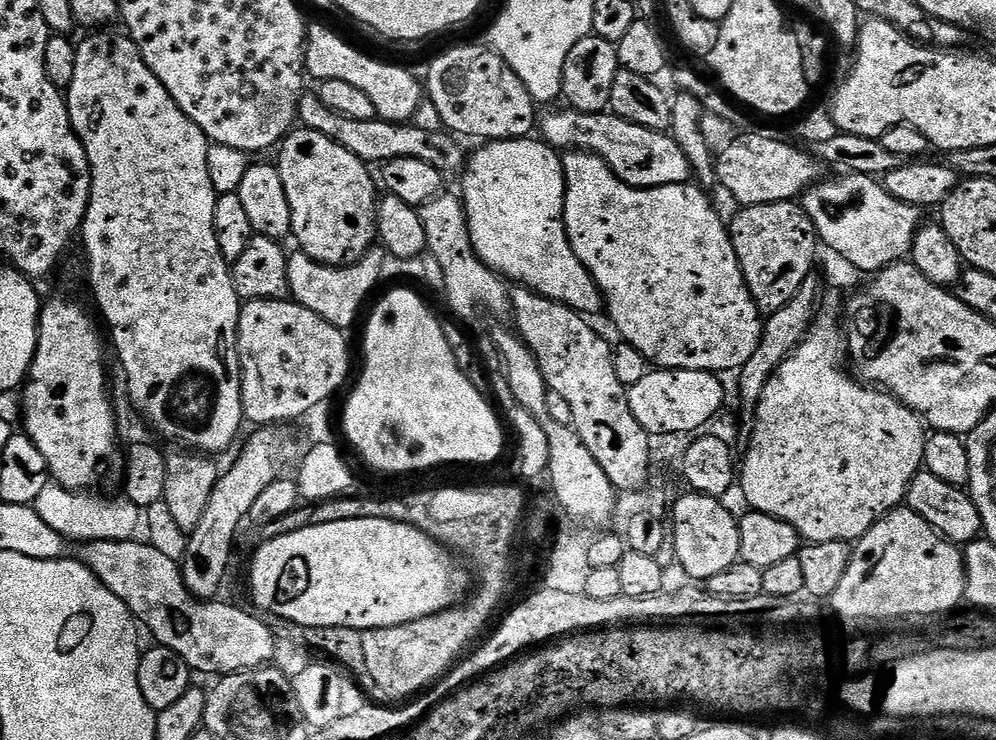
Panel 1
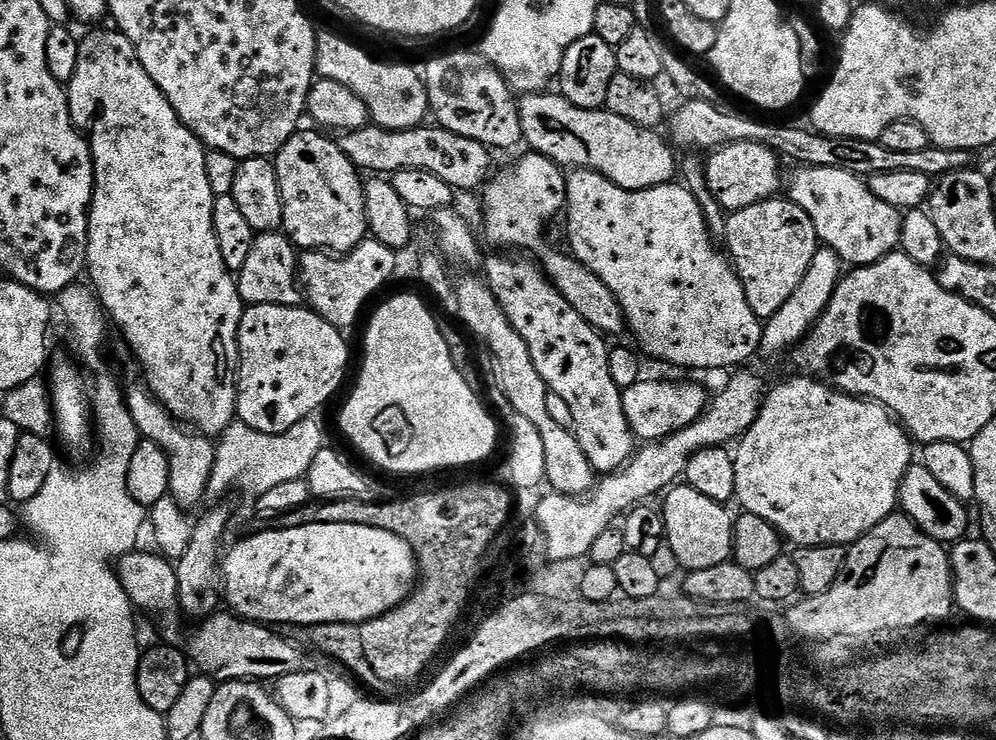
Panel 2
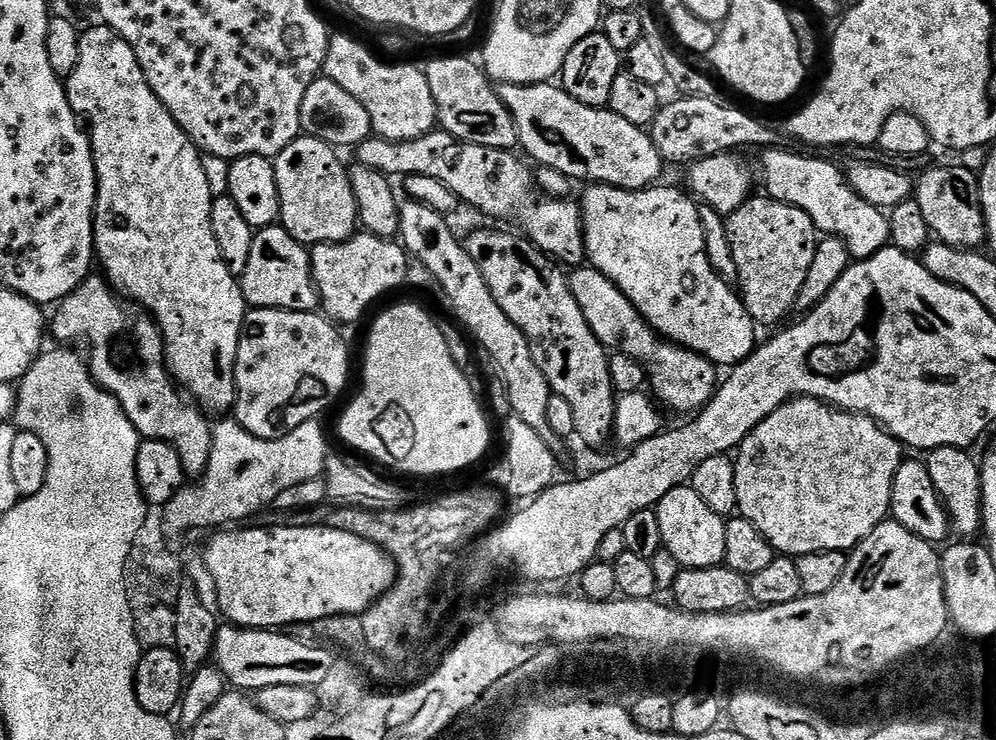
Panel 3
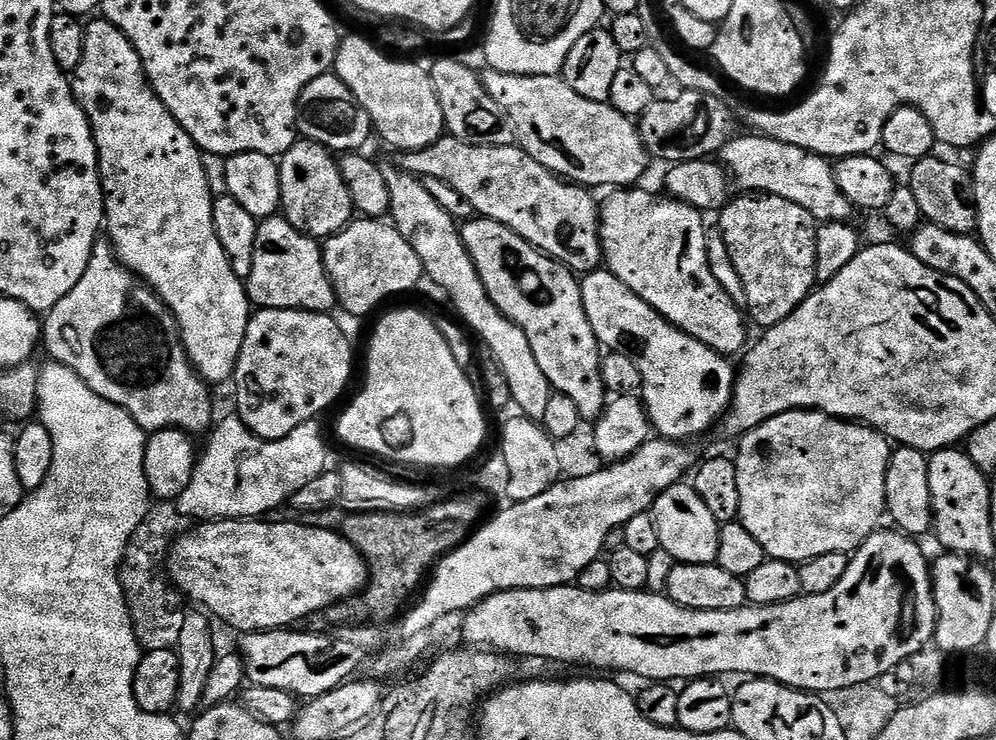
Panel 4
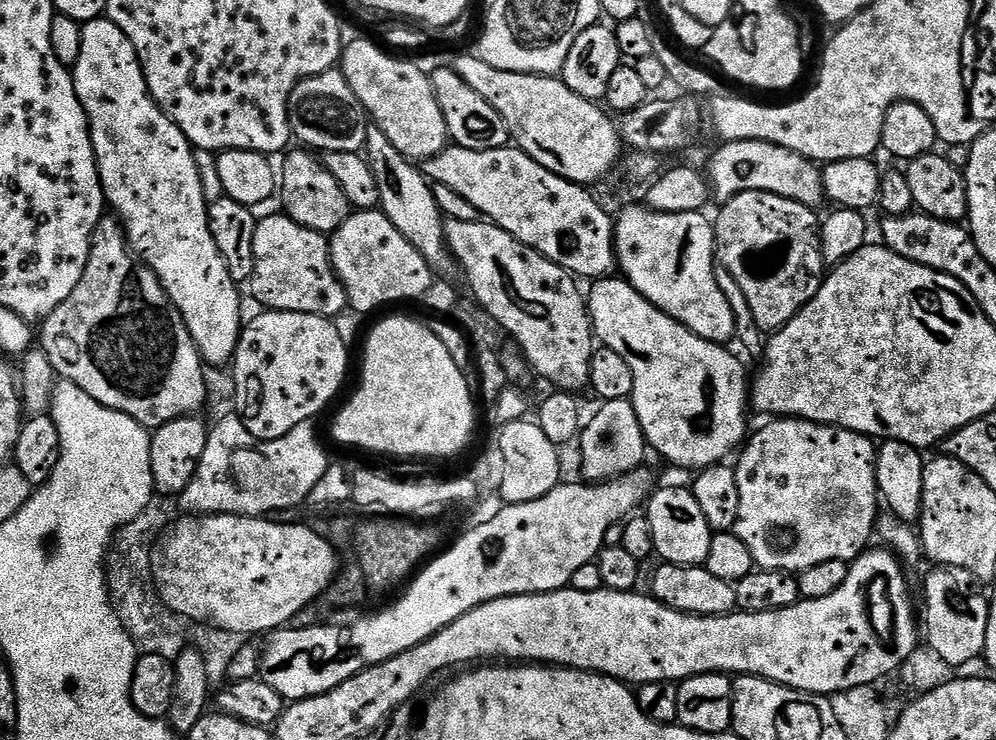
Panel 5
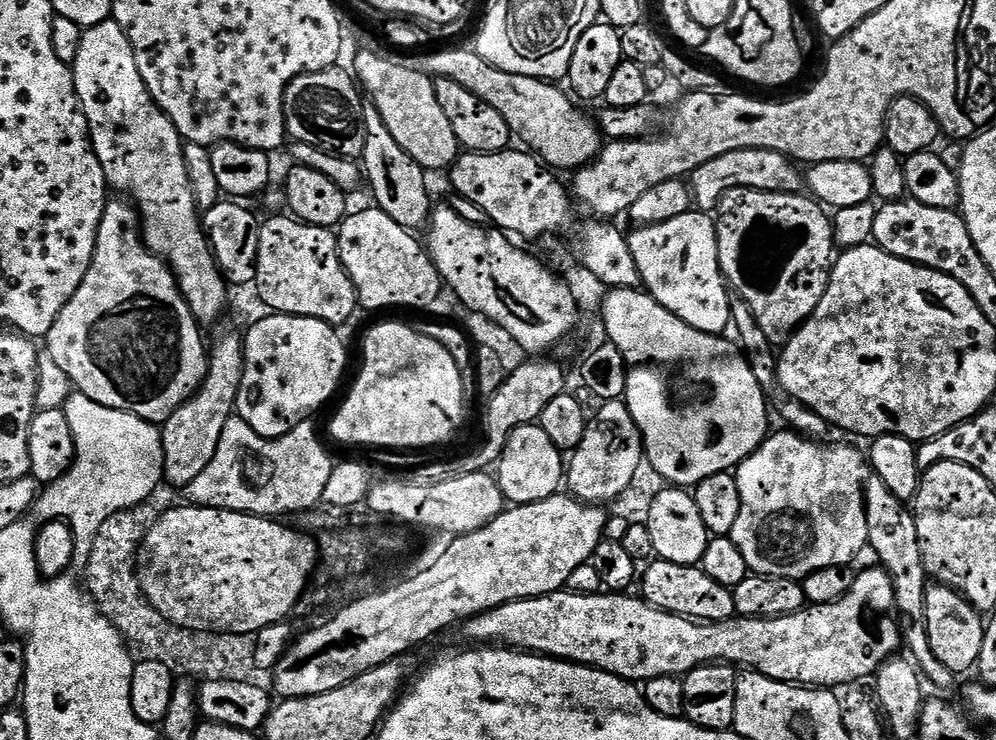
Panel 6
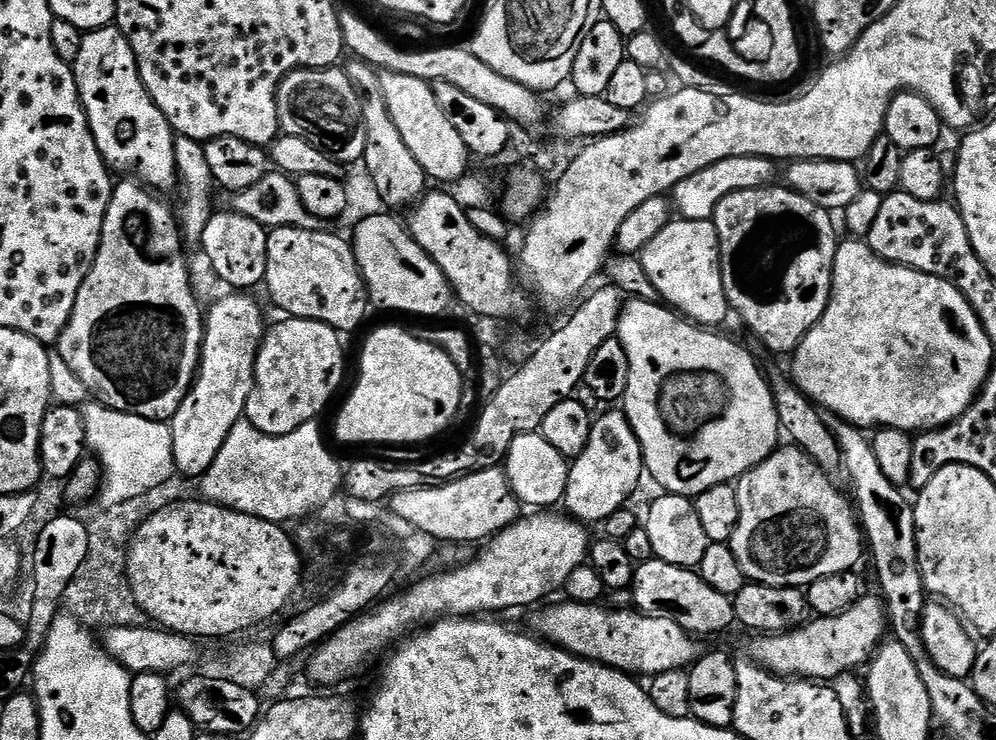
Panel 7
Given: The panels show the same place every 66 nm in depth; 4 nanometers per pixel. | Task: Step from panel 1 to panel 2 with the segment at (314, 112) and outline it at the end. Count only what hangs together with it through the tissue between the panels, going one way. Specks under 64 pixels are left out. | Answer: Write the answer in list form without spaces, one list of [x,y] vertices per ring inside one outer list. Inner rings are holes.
[[[369,122],[364,128],[343,133],[338,143],[340,149],[352,159],[353,166],[364,174],[426,170],[437,178],[442,178],[442,182],[446,182],[454,190],[460,191],[461,188],[468,192],[471,188],[479,189],[489,179],[488,171],[492,168],[493,153],[470,138],[462,138],[462,134],[454,134],[439,126],[428,127],[386,130]]]

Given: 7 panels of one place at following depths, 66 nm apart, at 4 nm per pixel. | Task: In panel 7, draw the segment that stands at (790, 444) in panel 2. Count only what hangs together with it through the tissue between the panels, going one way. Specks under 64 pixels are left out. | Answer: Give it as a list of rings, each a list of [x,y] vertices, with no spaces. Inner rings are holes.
[[[797,446],[777,447],[762,463],[740,477],[738,494],[738,526],[730,546],[738,566],[751,583],[783,588],[807,589],[808,585],[830,574],[842,574],[857,567],[860,555],[866,552],[866,537],[861,529],[853,501],[848,500],[831,484],[830,476]]]

